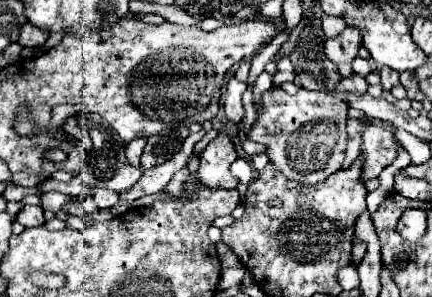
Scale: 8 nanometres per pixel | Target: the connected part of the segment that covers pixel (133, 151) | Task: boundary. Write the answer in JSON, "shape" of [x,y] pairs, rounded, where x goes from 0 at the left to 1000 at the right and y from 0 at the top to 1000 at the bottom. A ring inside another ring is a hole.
{"shape":[[[333,465],[333,471],[306,471],[306,485],[296,485],[296,498],[292,498],[292,532],[301,539],[301,552],[324,559],[324,519],[329,519],[333,492],[338,492],[338,465]]]}

